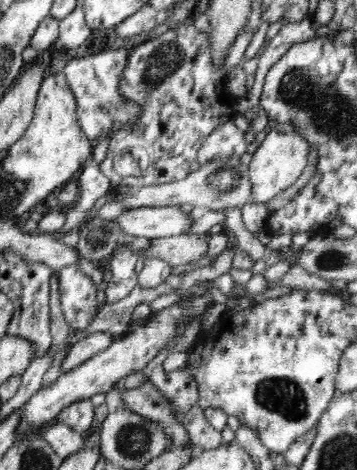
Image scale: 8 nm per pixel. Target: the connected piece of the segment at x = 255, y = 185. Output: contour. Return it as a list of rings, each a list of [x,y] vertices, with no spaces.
[[[276,128],[271,130],[262,144],[256,149],[248,165],[247,176],[252,188],[253,203],[267,203],[292,186],[306,168],[308,152],[311,150],[311,138],[300,135],[298,131],[281,133]]]

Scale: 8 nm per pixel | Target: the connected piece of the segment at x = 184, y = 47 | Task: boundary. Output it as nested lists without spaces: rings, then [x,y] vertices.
[[[192,24],[169,29],[132,49],[119,80],[119,91],[123,98],[139,104],[141,113],[137,123],[120,127],[108,136],[107,157],[99,164],[102,174],[107,176],[113,185],[131,186],[134,192],[143,186],[161,185],[188,177],[191,173],[190,164],[197,160],[197,152],[206,136],[218,126],[233,120],[239,113],[236,110],[238,100],[228,89],[228,74],[244,59],[244,52],[251,40],[252,33],[238,33],[227,48],[221,67],[214,67],[212,63],[210,33],[198,31]]]

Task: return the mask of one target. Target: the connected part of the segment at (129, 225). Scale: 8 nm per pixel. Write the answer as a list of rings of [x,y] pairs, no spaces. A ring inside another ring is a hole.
[[[156,206],[154,207],[141,207],[134,208],[124,212],[118,216],[117,224],[123,231],[123,234],[137,238],[170,238],[170,236],[188,235],[188,230],[192,228],[194,219],[197,214],[186,215],[182,212],[179,206]]]

